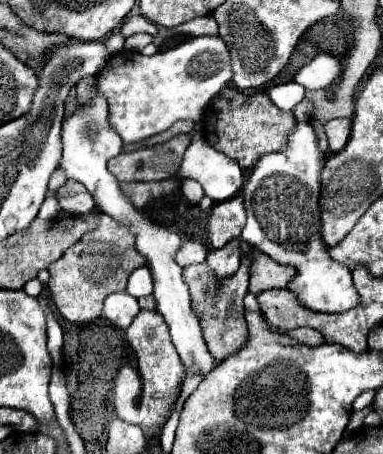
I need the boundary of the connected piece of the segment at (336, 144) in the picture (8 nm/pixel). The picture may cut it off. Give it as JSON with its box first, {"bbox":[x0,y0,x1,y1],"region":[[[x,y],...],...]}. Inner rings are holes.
{"bbox":[325,118,351,152],"region":[[[349,118],[329,120],[325,124],[325,134],[327,134],[327,140],[329,140],[329,150],[331,152],[339,152],[347,144],[349,132],[351,132],[351,120]]]}

